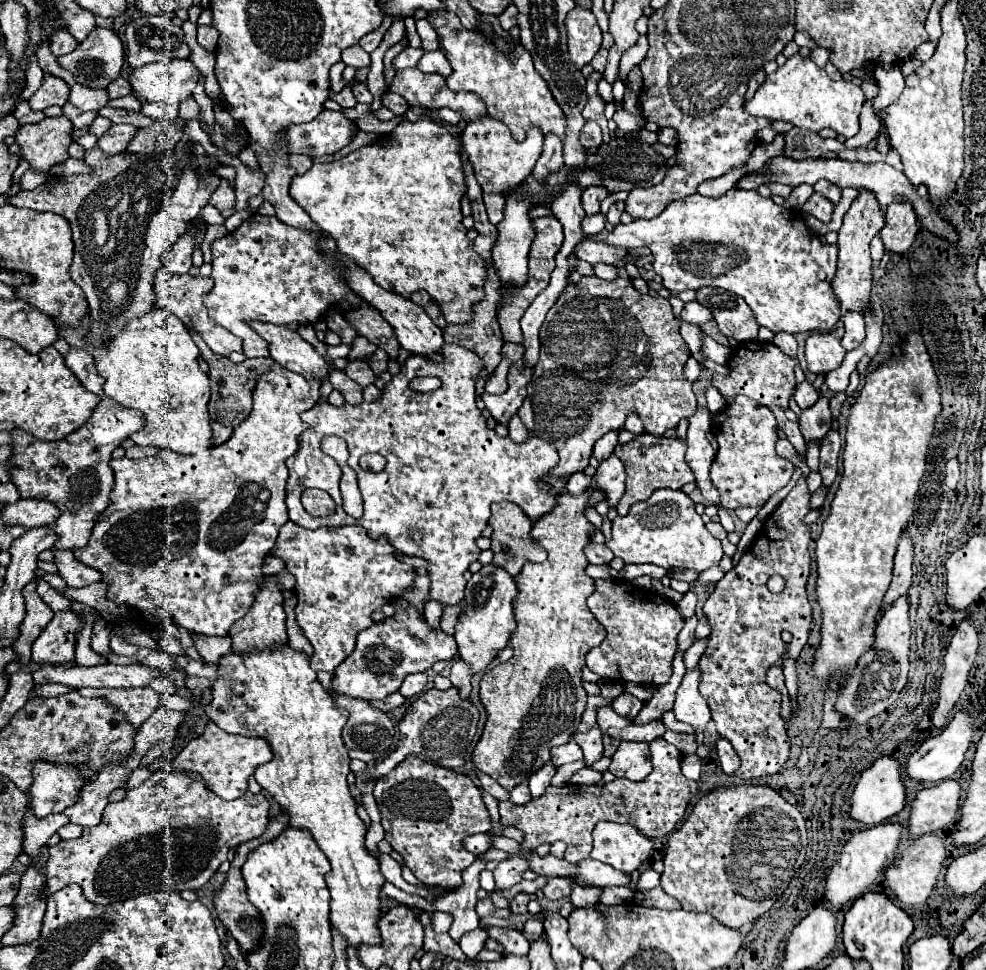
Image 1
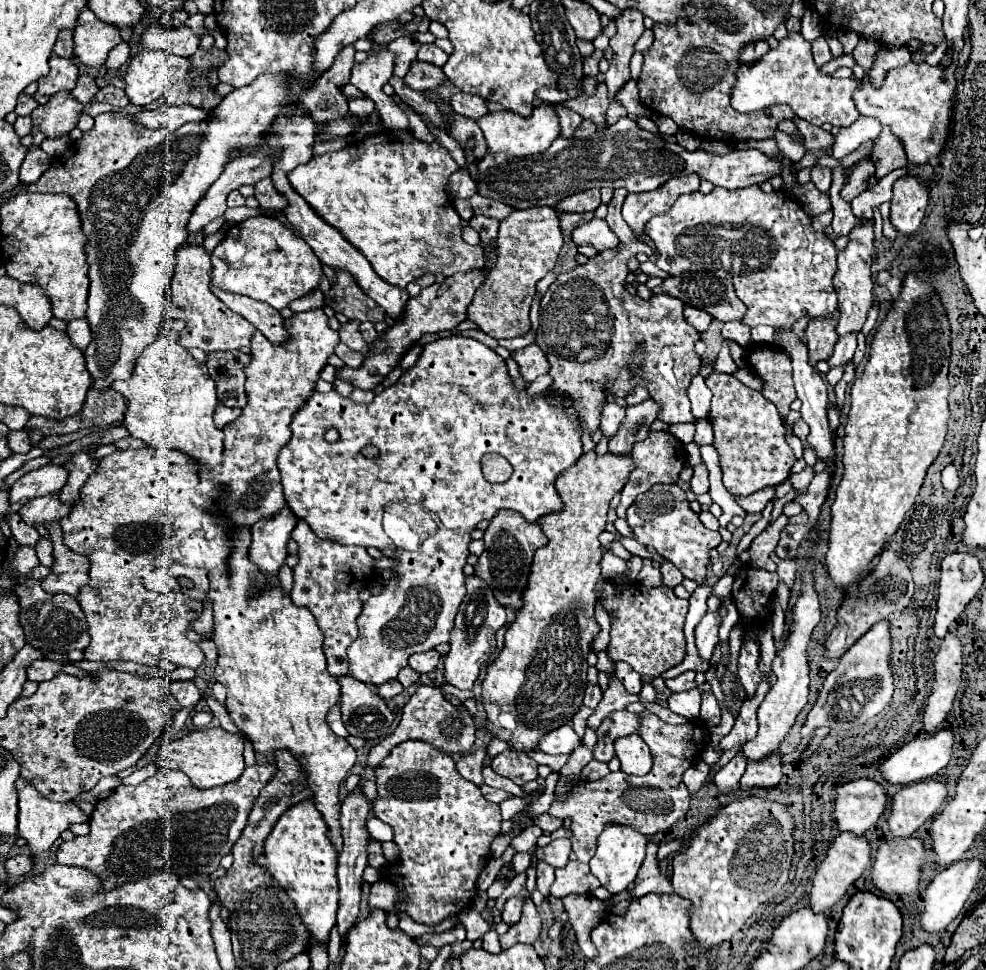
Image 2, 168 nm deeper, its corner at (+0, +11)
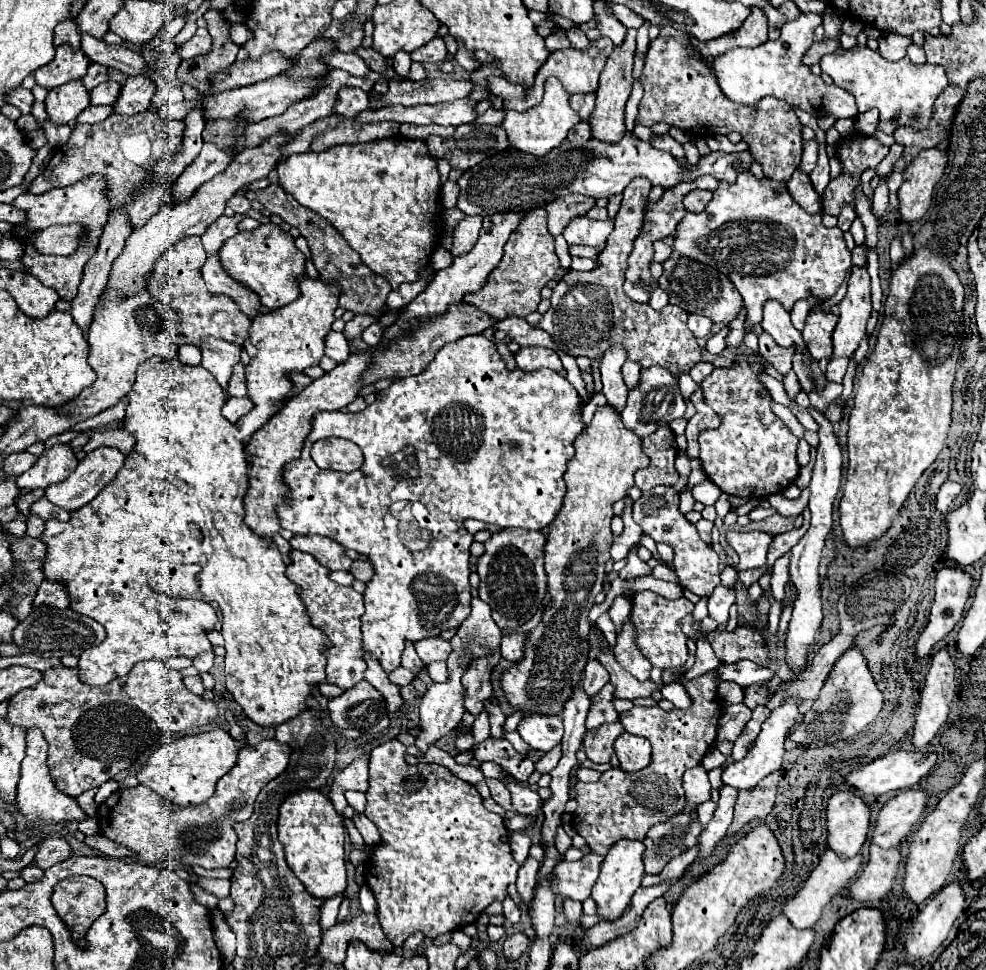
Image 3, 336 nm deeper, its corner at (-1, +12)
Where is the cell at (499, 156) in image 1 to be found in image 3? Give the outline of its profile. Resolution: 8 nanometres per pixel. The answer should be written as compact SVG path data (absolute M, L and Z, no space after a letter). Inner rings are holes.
M549 77L545 83L543 101L523 113L505 109L505 117L501 121L501 127L505 129L509 145L513 149L541 157L541 155L549 153L551 149L555 149L557 145L561 145L565 141L569 129L575 127L577 123L579 123L577 113L573 113L573 109L569 109L569 93L565 93L561 81L557 81L557 77Z

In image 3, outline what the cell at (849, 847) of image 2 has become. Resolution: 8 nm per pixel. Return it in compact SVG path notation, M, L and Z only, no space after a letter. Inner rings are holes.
M827 849L827 851L823 853L823 857L821 857L821 863L813 869L813 873L809 875L809 879L805 881L803 889L787 903L783 915L789 917L797 929L813 927L813 925L817 923L817 919L821 917L823 907L825 907L835 895L839 895L845 887L849 887L849 883L857 877L861 863L863 863L863 857L861 857L861 855L855 855L855 857L851 857L851 859L841 859L833 849Z

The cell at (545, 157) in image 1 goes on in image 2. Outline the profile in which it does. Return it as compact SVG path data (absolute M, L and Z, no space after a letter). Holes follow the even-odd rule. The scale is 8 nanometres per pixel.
M558 104L556 106L556 112L558 112L558 116L560 116L560 134L564 136L564 138L572 138L574 136L574 130L582 124L582 116L580 114L576 114L574 110L570 110L570 108L566 108L566 106L562 106L562 104Z

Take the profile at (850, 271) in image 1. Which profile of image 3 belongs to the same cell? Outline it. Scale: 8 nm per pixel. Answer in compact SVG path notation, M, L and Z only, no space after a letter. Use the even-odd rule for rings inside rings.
M851 267L847 293L839 303L839 323L833 331L833 357L853 355L865 337L865 325L871 315L871 283L867 267Z

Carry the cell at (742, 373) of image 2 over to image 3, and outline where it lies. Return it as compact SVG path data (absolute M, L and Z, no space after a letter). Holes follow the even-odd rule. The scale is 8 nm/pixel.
M773 401L773 413L777 413L777 417L779 417L779 419L781 419L781 421L783 421L783 423L785 423L785 425L787 425L787 427L789 427L789 429L799 437L799 439L803 437L803 431L805 431L803 425L797 421L797 417L795 417L795 415L785 407L785 405Z

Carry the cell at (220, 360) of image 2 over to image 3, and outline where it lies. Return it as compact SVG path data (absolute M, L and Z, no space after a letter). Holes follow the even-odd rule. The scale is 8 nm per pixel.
M239 361L235 367L233 367L233 375L229 379L229 385L227 385L227 395L229 397L245 397L247 395L247 381L245 381L245 365Z

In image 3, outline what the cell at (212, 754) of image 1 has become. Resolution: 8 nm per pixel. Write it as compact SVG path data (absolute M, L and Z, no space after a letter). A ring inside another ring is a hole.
M223 729L187 735L169 743L162 743L149 757L147 765L137 773L137 779L171 803L177 803L181 807L199 805L213 795L215 783L237 765L237 755L237 741Z

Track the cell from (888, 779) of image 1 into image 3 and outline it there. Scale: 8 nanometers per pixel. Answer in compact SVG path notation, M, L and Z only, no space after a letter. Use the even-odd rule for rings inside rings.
M849 789L837 791L827 803L827 845L841 857L855 857L867 841L871 807Z

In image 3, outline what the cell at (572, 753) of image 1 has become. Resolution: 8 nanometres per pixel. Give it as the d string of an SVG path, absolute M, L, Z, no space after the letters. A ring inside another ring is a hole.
M523 717L519 723L519 735L525 743L541 753L549 753L553 747L561 745L563 737L563 721L561 717Z

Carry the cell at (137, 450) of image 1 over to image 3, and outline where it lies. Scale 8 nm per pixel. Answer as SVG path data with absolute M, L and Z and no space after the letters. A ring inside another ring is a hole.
M99 447L91 453L87 453L87 457L83 461L79 461L77 469L65 479L65 481L59 481L57 485L49 485L45 489L45 499L49 499L53 505L65 509L65 511L75 511L75 509L81 509L83 505L87 505L109 481L113 481L113 477L117 475L117 471L121 469L123 465L123 453L115 447Z

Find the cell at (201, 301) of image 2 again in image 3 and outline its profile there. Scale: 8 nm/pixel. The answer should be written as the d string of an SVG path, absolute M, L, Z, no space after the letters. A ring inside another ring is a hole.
M185 237L177 241L173 247L169 247L155 263L155 279L161 285L157 297L175 315L173 319L175 327L171 327L173 343L175 345L183 345L183 343L199 345L201 339L205 337L219 337L235 345L243 345L251 321L233 305L229 297L215 295L205 289L205 283L201 277L201 267L205 259L207 255L203 251L201 237Z

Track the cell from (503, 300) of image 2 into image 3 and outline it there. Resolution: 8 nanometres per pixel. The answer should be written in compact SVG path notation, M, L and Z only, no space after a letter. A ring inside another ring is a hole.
M543 207L531 209L523 215L517 229L509 235L505 243L505 253L497 269L491 273L489 281L477 293L467 293L465 303L477 307L495 319L519 317L525 319L529 313L537 311L541 301L541 289L547 281L551 281L559 269L559 259L555 255L555 241L547 229L547 211Z

